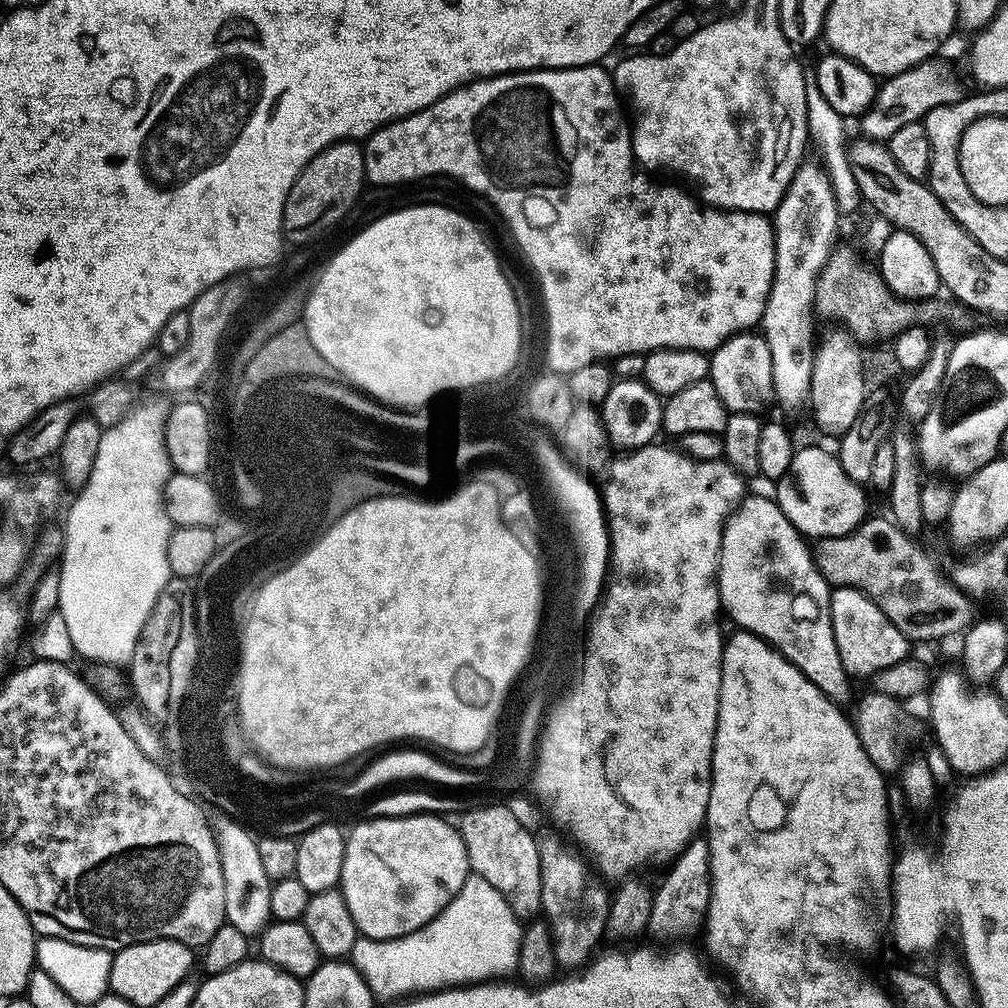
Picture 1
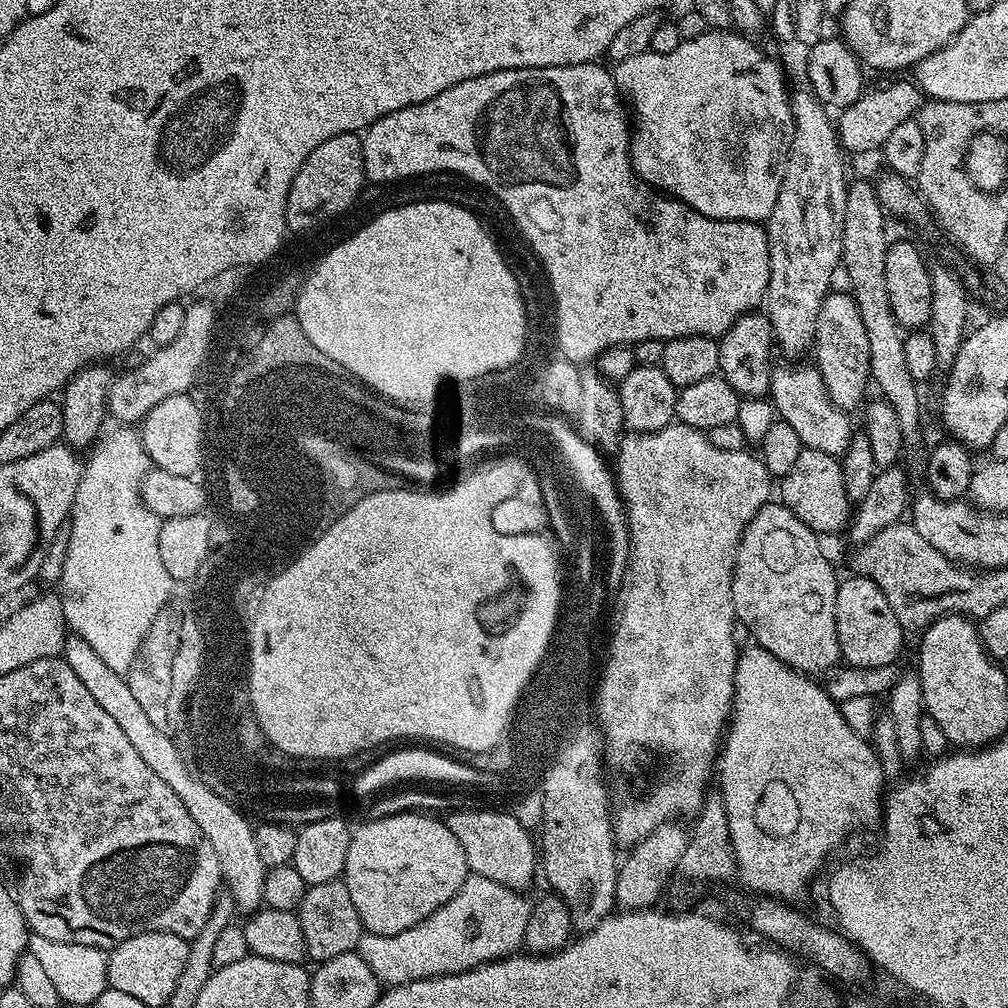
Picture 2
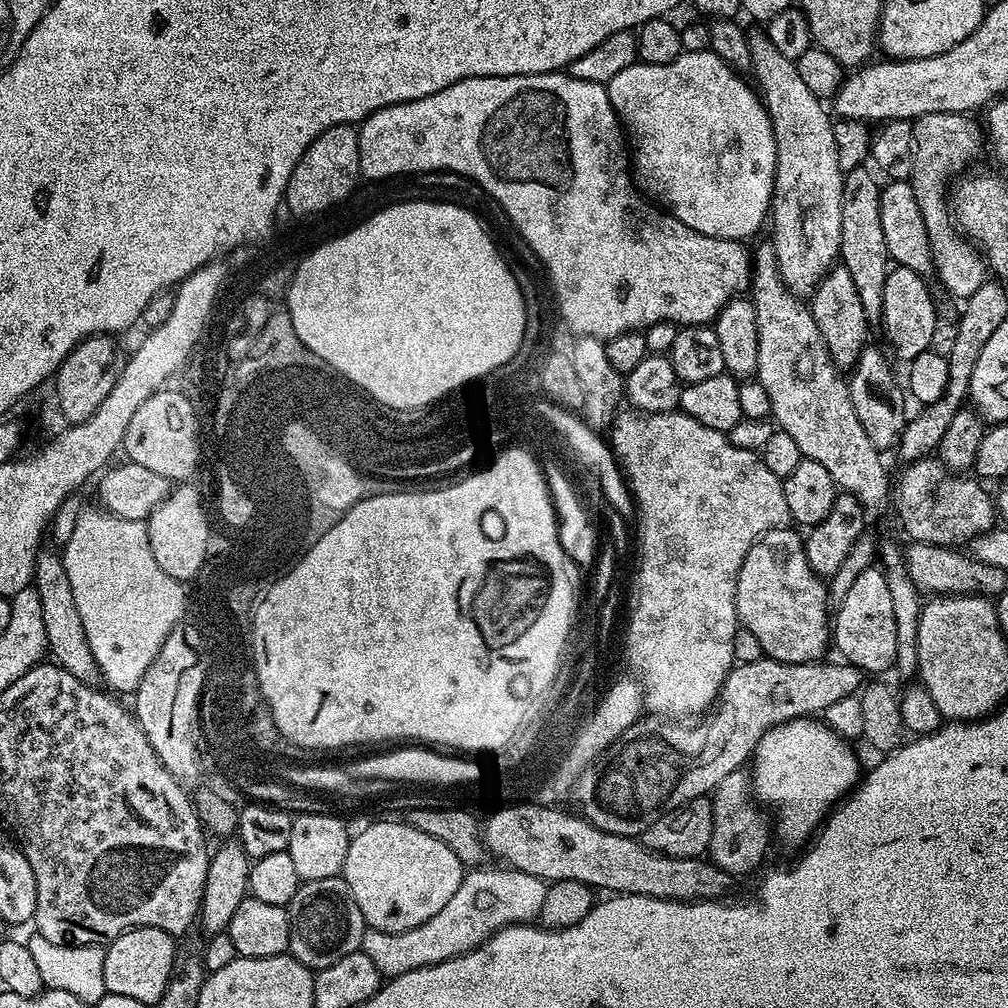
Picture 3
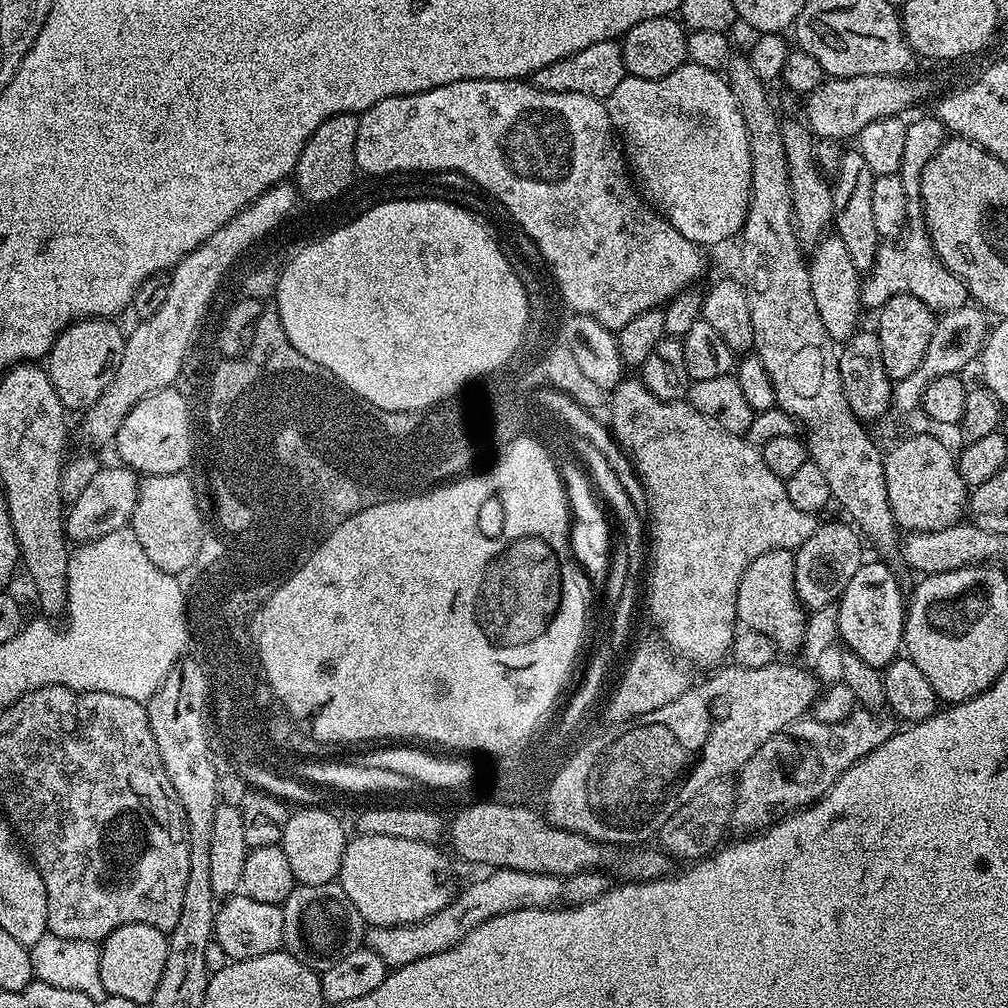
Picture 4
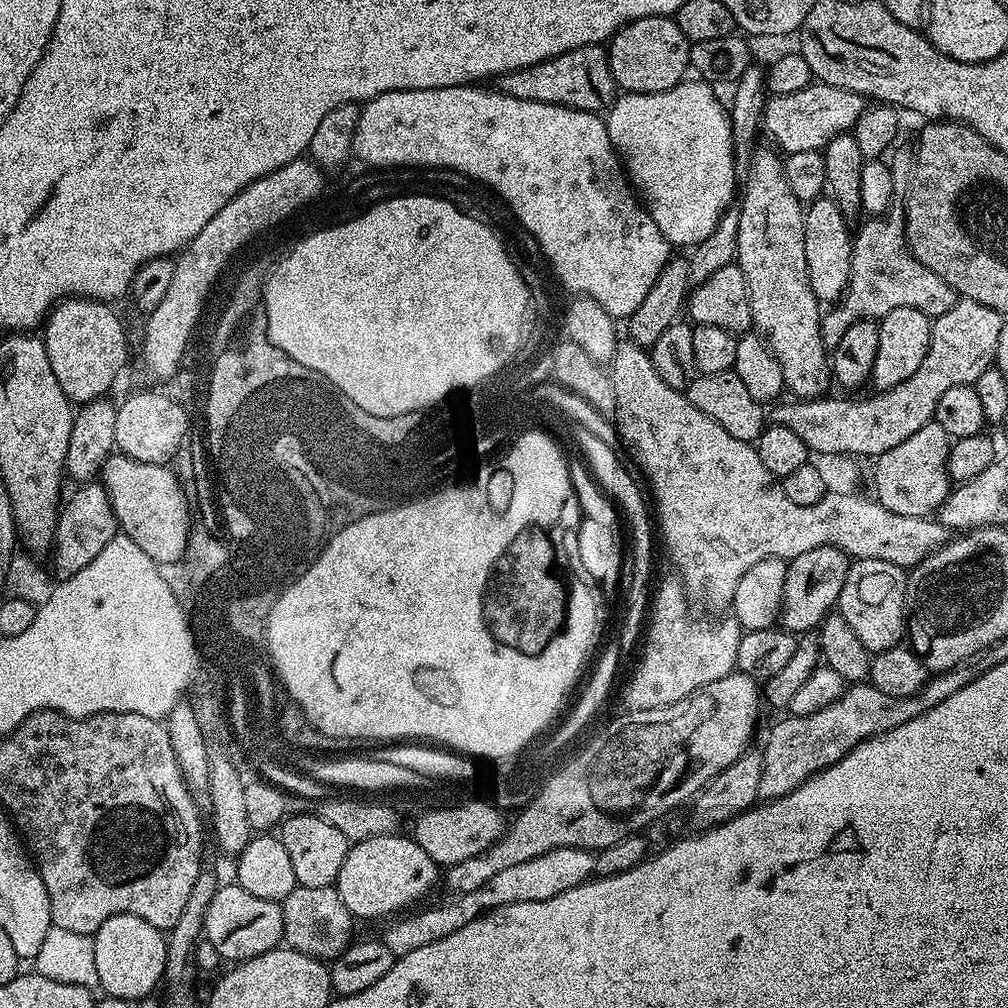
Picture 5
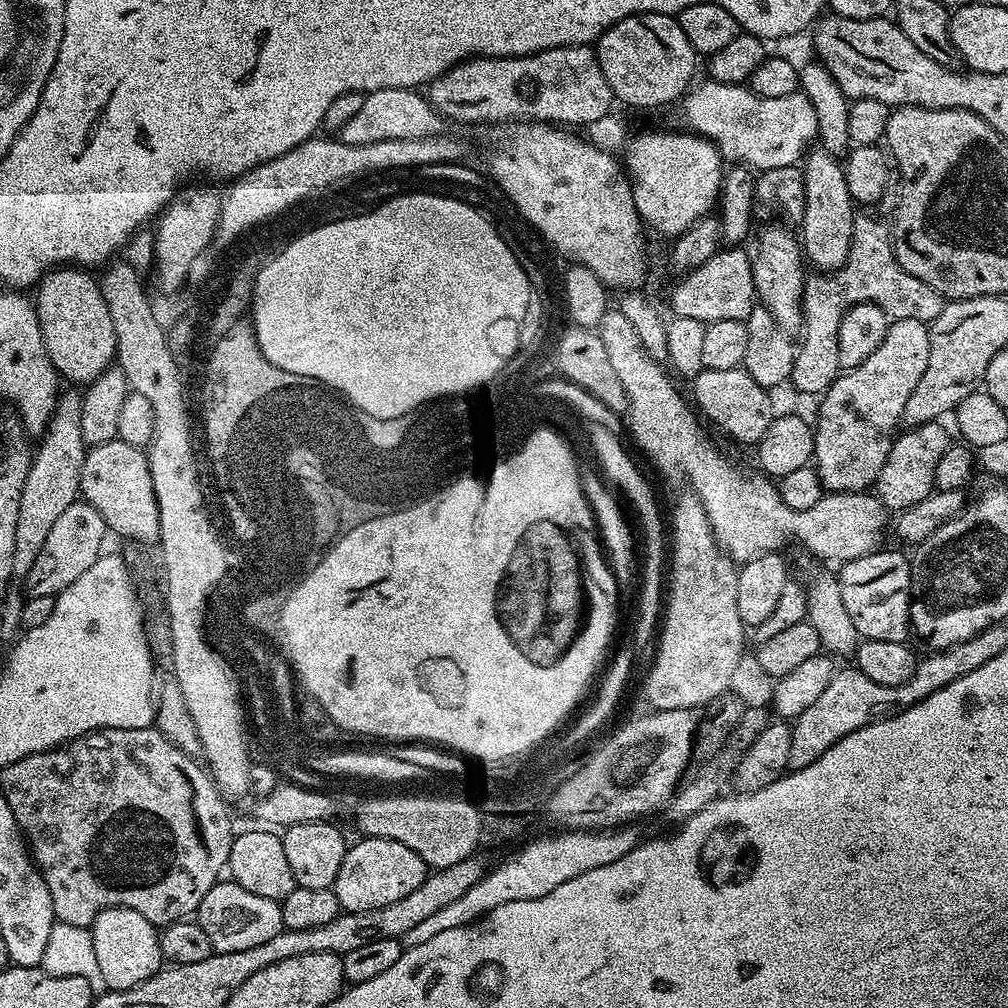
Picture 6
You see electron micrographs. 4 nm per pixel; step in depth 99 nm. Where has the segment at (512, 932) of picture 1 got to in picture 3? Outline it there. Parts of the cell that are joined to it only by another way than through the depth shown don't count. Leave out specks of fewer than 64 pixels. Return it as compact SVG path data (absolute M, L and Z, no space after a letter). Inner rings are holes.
M507 866L484 867L465 871L458 890L454 890L454 898L450 898L434 918L422 922L422 926L414 926L414 930L405 932L383 932L377 928L365 931L360 951L378 966L381 977L401 976L410 970L461 956L479 944L485 944L495 932L509 928L511 924L527 924L539 917L549 887L545 881Z

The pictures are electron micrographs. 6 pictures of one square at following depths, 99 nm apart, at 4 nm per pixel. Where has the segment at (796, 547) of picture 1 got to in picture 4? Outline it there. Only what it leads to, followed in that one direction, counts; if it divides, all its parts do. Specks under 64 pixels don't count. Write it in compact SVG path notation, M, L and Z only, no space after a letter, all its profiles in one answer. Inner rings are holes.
M778 548L776 550L770 550L758 558L754 558L754 562L750 562L750 566L742 574L742 578L738 582L738 598L736 599L737 621L743 627L749 628L750 630L759 630L760 633L766 634L766 638L770 638L770 642L774 642L781 653L795 653L800 648L803 642L803 635L806 634L808 622L806 609L801 604L796 593L796 587L794 586L795 561L795 555L789 549Z

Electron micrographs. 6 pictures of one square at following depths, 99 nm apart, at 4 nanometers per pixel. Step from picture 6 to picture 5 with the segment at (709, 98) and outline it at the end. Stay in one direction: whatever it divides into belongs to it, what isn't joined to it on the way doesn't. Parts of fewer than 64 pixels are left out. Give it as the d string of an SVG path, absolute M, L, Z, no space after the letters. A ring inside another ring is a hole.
M813 82L795 94L772 96L765 103L762 128L772 135L771 143L781 153L802 150L824 149L835 136L845 135L855 128L858 118L864 113L866 98L854 90L842 90L838 86Z

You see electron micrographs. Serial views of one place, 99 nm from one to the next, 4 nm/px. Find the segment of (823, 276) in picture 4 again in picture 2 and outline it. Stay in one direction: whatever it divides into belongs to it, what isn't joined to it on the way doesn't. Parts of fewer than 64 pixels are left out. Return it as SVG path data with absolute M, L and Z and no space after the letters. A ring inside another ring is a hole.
M829 291L821 302L814 343L815 354L814 366L820 371L832 405L845 410L853 410L852 408L856 407L859 409L869 395L867 392L872 378L870 341L866 338L866 326L862 326L862 314L858 314L856 299L847 291Z

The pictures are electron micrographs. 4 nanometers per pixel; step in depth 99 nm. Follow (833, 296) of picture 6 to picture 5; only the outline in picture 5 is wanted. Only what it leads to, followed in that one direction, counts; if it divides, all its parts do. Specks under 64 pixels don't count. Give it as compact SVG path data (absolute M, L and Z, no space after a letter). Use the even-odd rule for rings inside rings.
M911 147L899 148L890 156L894 174L894 195L890 206L882 214L868 218L860 229L855 229L848 288L840 297L838 306L829 307L832 309L829 312L827 309L821 315L822 342L829 350L838 346L844 331L859 320L878 322L890 314L890 310L898 310L898 306L910 306L910 310L922 310L922 314L935 318L946 314L946 310L950 310L957 302L958 294L954 289L938 278L934 270L922 266L922 262L918 262L918 258L908 251L908 240L904 236L904 202L911 187L914 152Z

